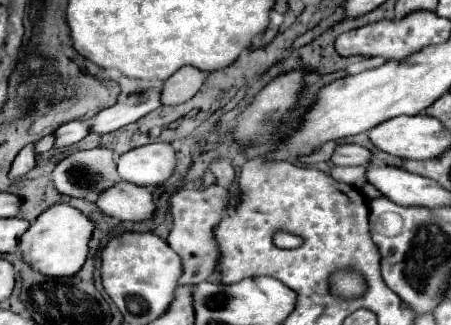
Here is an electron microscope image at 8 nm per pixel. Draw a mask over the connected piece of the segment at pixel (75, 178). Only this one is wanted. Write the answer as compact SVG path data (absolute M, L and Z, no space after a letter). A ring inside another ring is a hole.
M102 147L78 151L62 159L50 177L62 195L94 201L104 189L120 181L116 171L116 153Z

